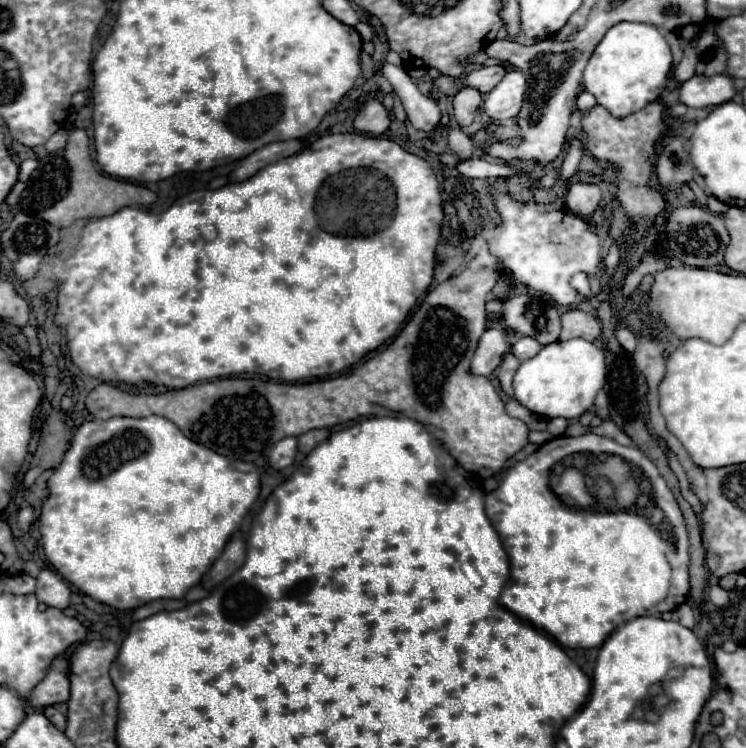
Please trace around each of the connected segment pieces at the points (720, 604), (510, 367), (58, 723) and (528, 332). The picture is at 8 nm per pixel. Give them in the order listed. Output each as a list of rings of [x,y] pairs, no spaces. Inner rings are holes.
[[[712,584],[712,586],[710,586],[708,598],[710,598],[710,602],[712,602],[716,608],[726,608],[726,606],[730,604],[728,590],[724,590],[720,584]]]
[[[506,354],[504,360],[502,360],[502,364],[500,364],[500,368],[498,368],[500,386],[502,386],[502,390],[504,390],[508,396],[514,394],[514,392],[512,392],[512,378],[514,378],[514,372],[518,370],[518,364],[520,364],[518,358],[514,358],[512,354]]]
[[[50,706],[50,708],[44,708],[44,714],[46,714],[46,718],[58,728],[58,730],[66,730],[66,714],[62,712],[62,708],[58,708],[58,706]]]
[[[530,294],[510,296],[504,300],[488,300],[486,310],[492,314],[500,314],[504,324],[522,336],[534,338],[538,344],[548,346],[560,336],[560,314],[558,310]]]

